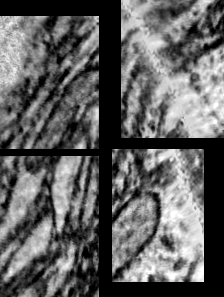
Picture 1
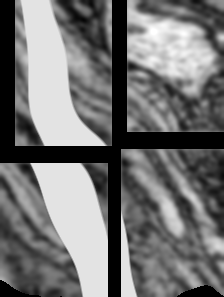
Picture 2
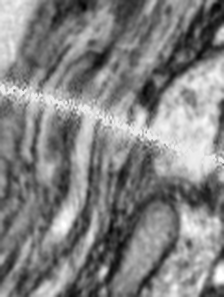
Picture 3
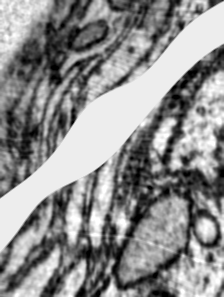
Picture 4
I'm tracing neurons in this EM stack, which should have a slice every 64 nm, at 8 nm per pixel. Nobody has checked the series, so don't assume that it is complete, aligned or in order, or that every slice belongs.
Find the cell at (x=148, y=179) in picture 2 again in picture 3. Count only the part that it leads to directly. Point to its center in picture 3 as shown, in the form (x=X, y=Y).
(x=62, y=223)

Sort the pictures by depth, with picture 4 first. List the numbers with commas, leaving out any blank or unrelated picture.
4, 1, 3, 2

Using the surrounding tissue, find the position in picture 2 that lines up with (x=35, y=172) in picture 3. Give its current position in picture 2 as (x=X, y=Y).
(x=134, y=229)

